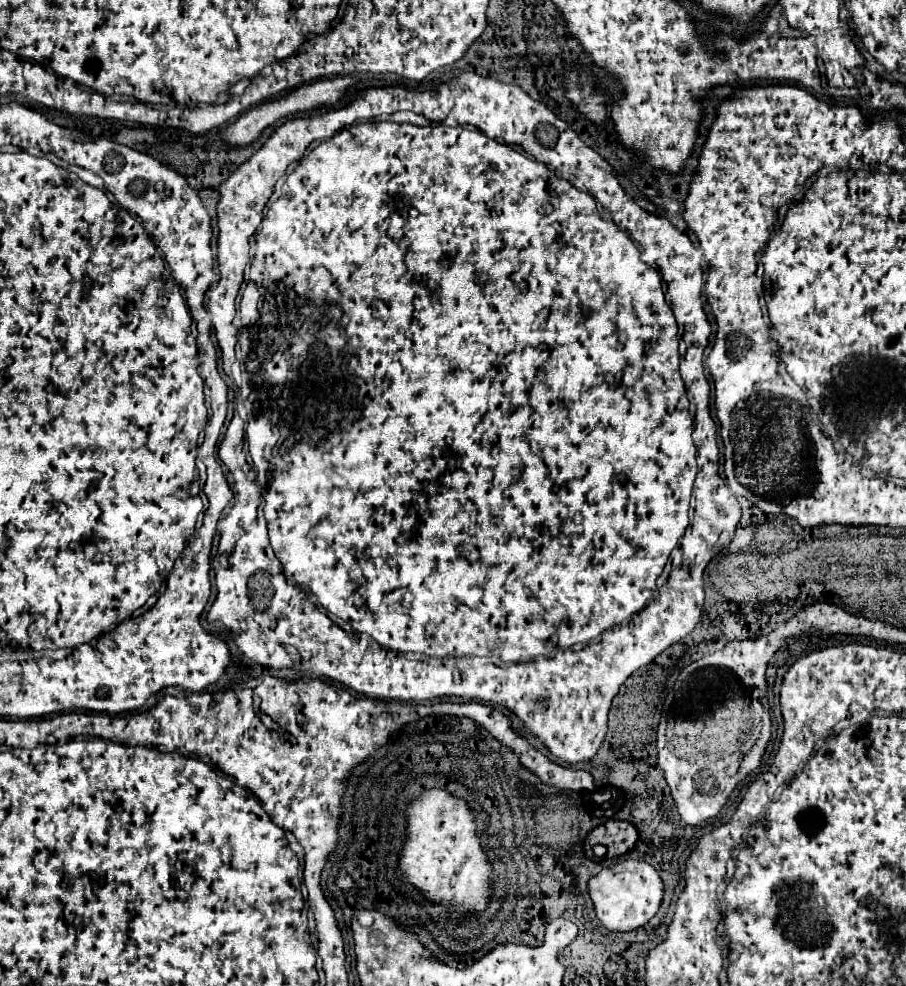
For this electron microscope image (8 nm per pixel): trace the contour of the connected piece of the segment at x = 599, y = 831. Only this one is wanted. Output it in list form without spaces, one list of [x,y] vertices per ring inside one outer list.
[[[609,819],[605,823],[601,823],[599,827],[595,827],[585,841],[585,851],[587,857],[595,861],[595,855],[591,855],[593,845],[605,845],[607,847],[607,857],[619,857],[629,853],[631,849],[635,849],[635,843],[639,839],[639,833],[635,829],[633,823],[629,821],[617,821],[617,819]]]

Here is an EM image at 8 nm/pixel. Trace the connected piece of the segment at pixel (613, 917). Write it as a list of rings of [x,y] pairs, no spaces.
[[[619,859],[611,867],[601,869],[601,873],[589,881],[589,895],[597,917],[609,931],[633,931],[645,925],[659,911],[663,891],[659,873],[649,863],[637,859]]]

